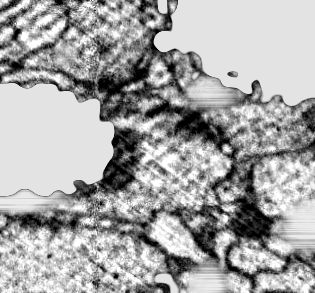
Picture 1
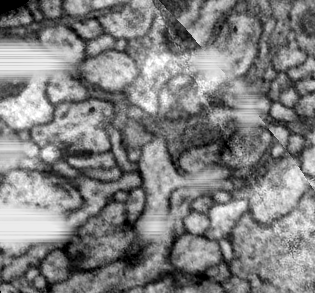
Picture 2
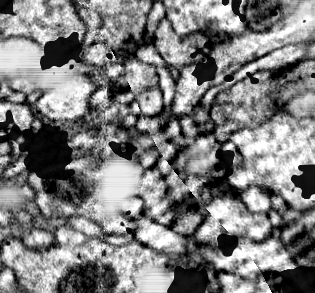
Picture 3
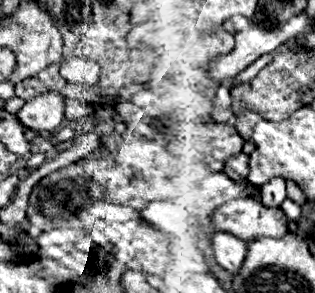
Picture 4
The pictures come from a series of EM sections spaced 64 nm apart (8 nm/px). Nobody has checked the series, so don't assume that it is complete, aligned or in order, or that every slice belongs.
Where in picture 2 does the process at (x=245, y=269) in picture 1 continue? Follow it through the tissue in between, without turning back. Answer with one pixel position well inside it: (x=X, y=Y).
(x=79, y=127)

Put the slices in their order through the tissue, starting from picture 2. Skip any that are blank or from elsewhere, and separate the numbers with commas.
2, 3, 4, 1

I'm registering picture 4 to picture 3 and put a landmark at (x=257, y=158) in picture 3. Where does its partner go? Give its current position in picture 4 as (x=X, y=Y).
(x=276, y=147)

